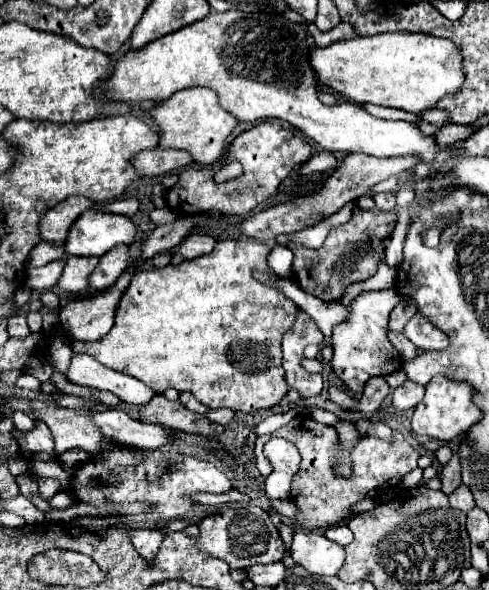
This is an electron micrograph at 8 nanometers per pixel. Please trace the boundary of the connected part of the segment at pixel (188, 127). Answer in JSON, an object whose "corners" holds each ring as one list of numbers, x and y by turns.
{"corners":[[191,87,173,93,151,109,151,117,159,127,159,147,183,149,191,153,191,159,199,165,213,165,223,155,225,139,239,123,231,113,221,109,215,91,207,87]]}

